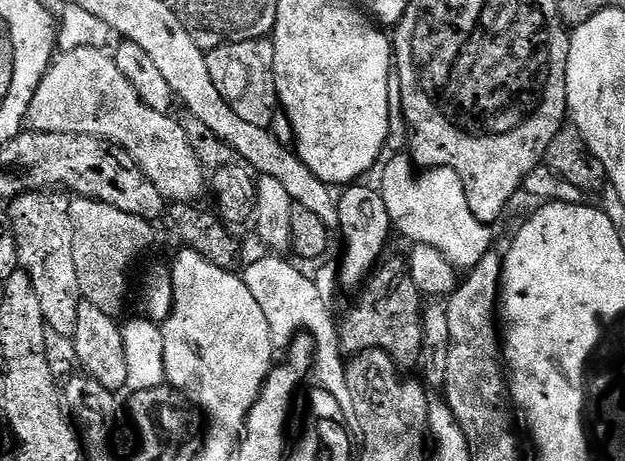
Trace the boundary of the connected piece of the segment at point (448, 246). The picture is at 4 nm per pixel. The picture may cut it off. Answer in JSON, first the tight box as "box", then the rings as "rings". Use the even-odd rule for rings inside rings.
{"box":[384,156,492,272],"rings":[[[406,156],[394,158],[386,166],[384,197],[391,227],[397,233],[399,230],[404,237],[411,238],[411,243],[436,248],[459,271],[469,272],[473,270],[474,266],[480,264],[482,257],[492,248],[492,242],[490,242],[491,227],[485,222],[478,222],[476,216],[472,216],[470,201],[460,176],[456,176],[456,172],[447,166],[427,169],[425,172],[419,173],[422,174],[419,178],[413,178],[414,173],[416,173],[415,167],[412,165],[411,159]]]}

